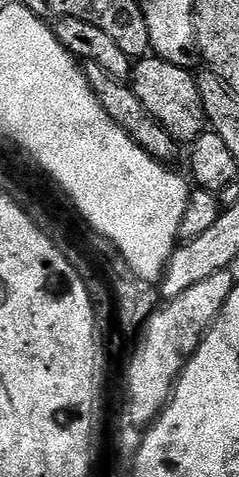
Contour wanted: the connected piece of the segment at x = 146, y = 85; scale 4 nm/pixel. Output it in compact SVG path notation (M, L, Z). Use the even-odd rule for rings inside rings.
M145 57L133 66L130 86L138 101L146 105L146 113L150 113L150 117L154 117L154 121L158 121L158 125L162 125L177 144L191 145L204 134L206 120L202 97L198 93L196 75L189 68L168 63L159 57Z

